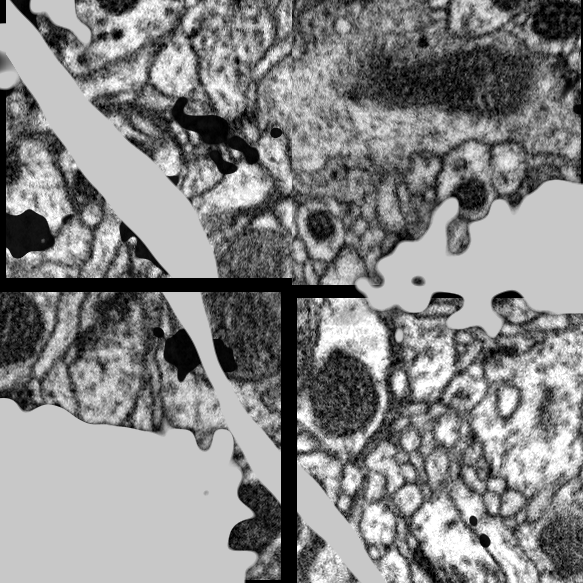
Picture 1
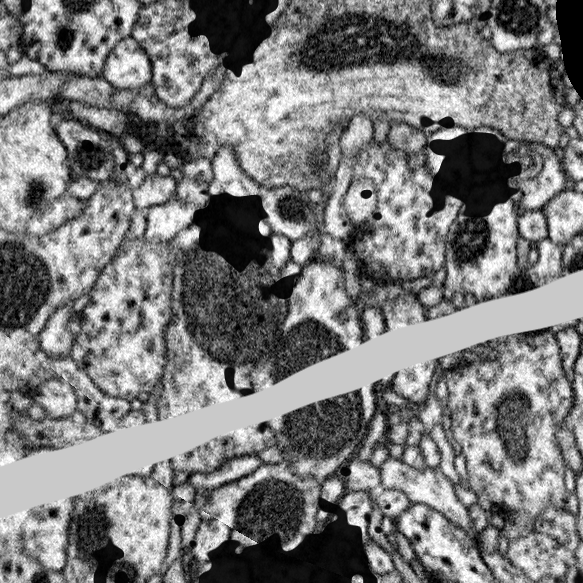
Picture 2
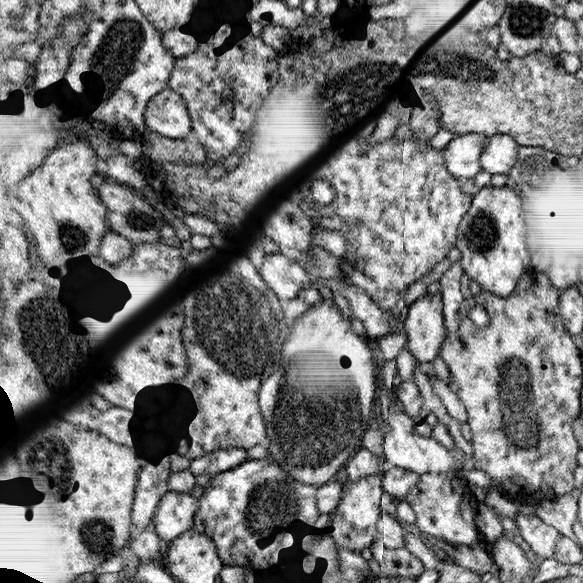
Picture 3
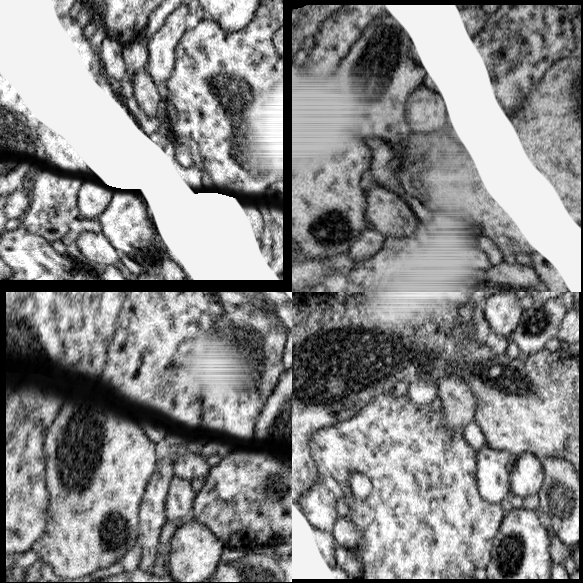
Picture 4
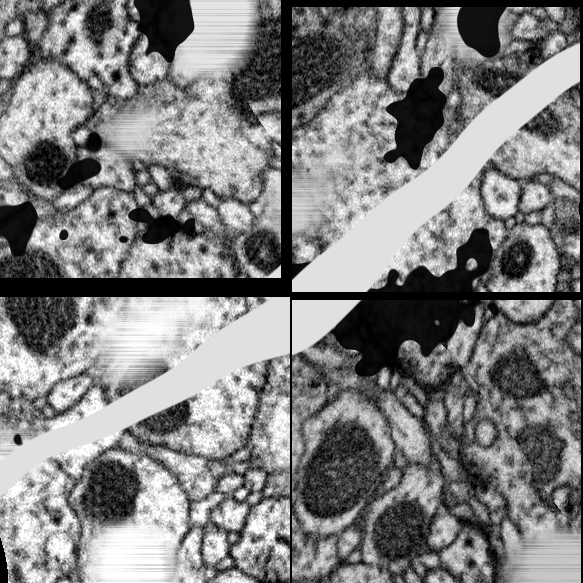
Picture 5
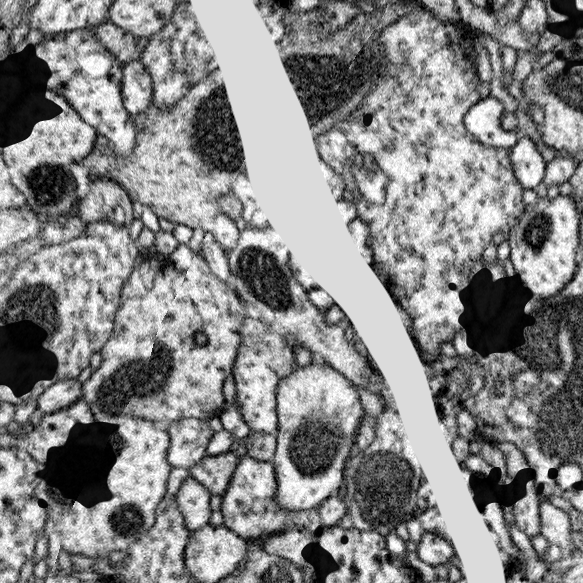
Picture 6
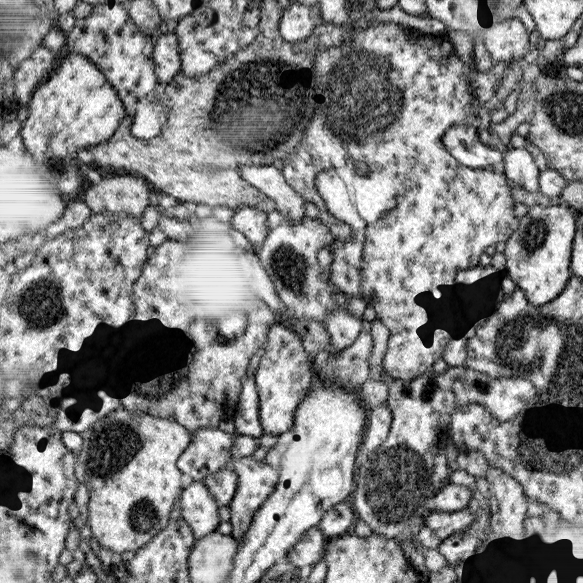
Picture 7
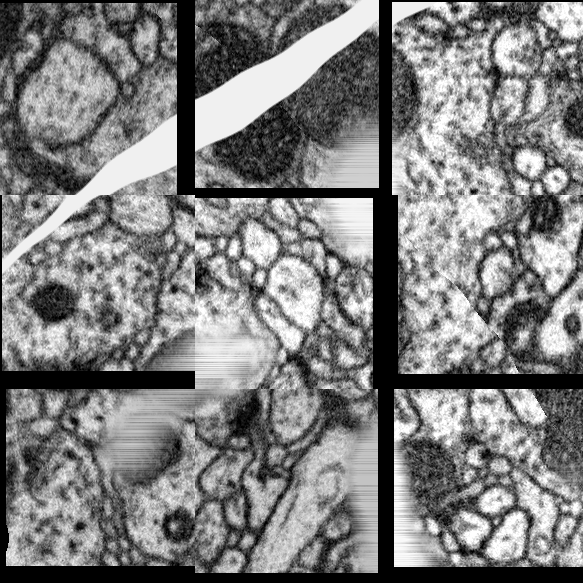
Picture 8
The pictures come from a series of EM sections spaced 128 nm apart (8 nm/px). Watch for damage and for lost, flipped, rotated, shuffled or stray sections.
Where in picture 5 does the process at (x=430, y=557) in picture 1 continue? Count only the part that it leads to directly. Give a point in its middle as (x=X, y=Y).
(x=472, y=560)

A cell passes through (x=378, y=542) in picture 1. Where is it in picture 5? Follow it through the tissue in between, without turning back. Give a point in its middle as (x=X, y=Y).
(x=396, y=528)

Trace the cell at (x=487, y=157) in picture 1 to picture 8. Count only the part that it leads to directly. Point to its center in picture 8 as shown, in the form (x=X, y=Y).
(x=530, y=163)

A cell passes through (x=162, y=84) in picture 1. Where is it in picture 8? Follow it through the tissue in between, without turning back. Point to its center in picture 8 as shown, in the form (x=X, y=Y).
(x=147, y=34)

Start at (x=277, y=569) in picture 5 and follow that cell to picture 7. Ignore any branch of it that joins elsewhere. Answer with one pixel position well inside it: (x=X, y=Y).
(x=256, y=481)

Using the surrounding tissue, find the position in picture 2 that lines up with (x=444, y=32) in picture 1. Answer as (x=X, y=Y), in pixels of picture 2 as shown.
(x=418, y=16)

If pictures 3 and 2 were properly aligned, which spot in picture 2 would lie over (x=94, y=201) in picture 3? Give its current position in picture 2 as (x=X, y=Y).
(x=61, y=145)

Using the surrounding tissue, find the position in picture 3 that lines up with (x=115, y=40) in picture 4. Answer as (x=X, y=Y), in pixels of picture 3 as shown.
(x=384, y=339)

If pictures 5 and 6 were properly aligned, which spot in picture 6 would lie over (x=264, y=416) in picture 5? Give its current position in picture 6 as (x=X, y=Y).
(x=231, y=377)

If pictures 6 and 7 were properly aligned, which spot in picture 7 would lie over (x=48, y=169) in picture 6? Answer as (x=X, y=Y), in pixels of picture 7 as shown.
(x=57, y=157)

